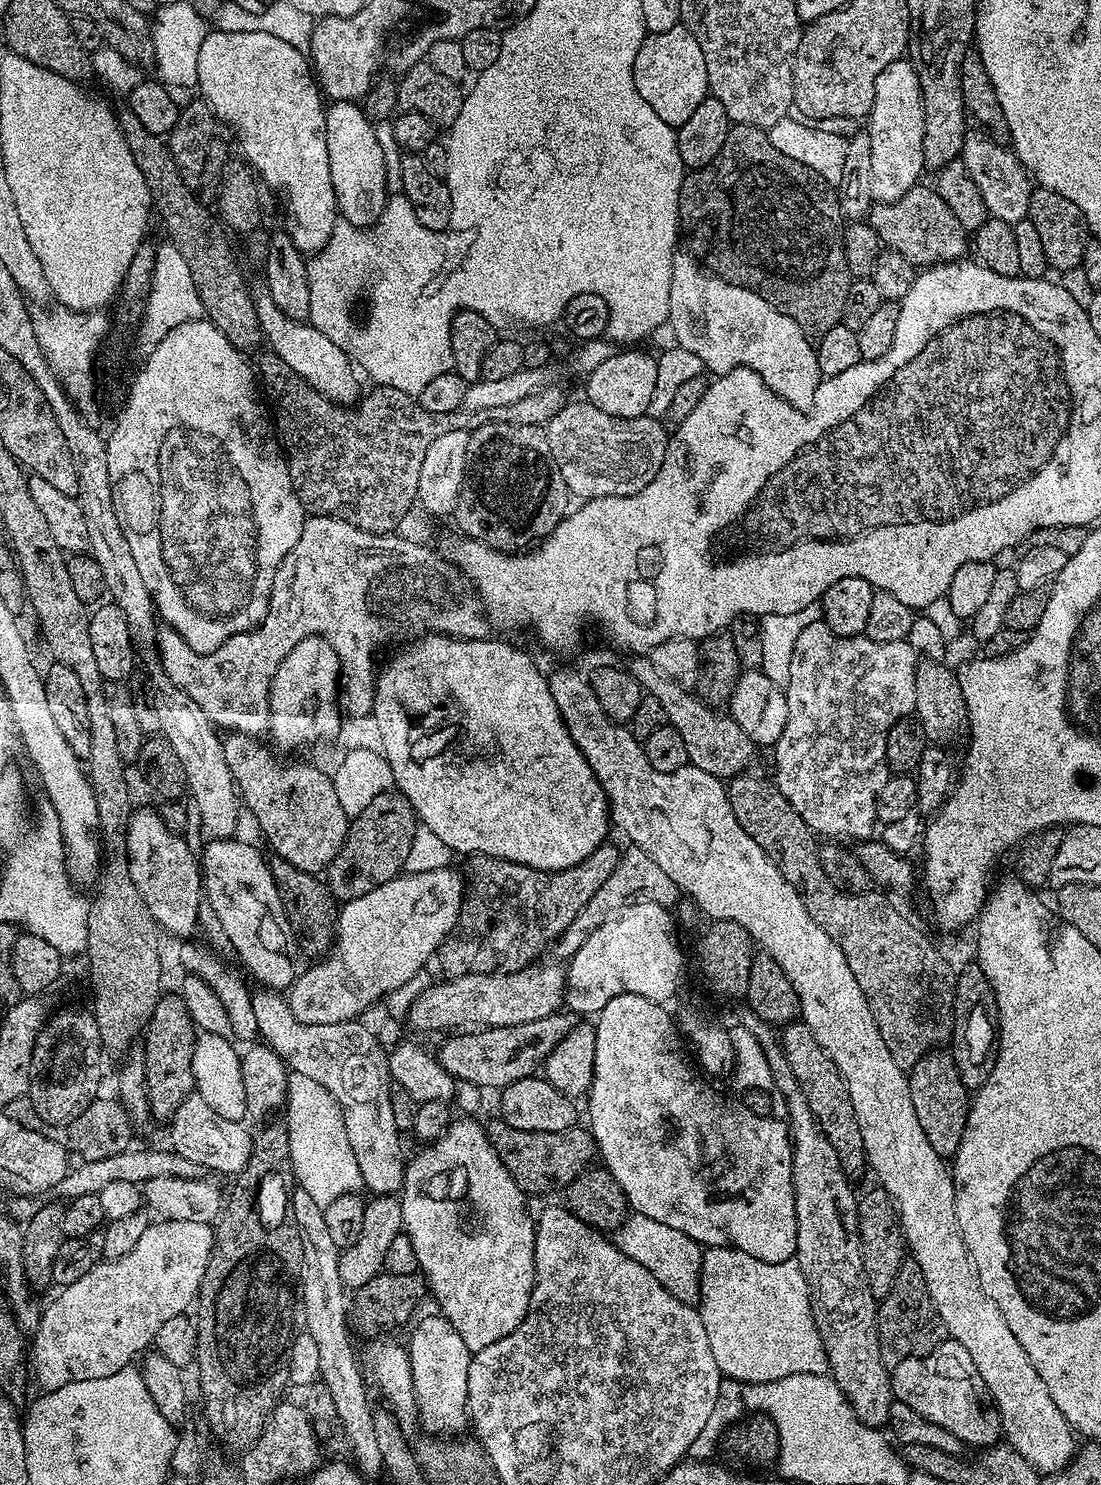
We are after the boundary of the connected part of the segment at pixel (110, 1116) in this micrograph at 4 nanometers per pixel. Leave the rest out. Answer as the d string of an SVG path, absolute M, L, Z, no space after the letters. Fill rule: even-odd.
M28 1095L14 1098L14 1102L3 1105L2 1110L11 1120L18 1122L18 1126L26 1126L26 1130L43 1132L51 1140L57 1140L73 1157L80 1156L76 1158L81 1161L97 1160L98 1158L114 1158L114 1154L127 1152L134 1144L132 1120L128 1117L127 1110L119 1104L121 1101L116 1100L103 1100L103 1098L93 1100L92 1104L86 1106L86 1110L82 1110L82 1114L78 1114L78 1118L74 1118L74 1122L69 1124L45 1124L38 1110L34 1110L32 1100Z

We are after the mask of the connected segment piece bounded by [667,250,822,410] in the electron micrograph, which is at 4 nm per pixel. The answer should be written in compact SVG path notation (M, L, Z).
M680 250L672 258L672 281L670 282L670 310L667 327L679 347L690 350L700 358L705 369L712 374L723 374L735 368L749 368L762 378L762 382L776 396L781 396L790 406L801 410L811 408L814 394L821 382L820 367L813 341L798 326L794 318L778 309L769 310L762 300L735 288L724 287L717 280L709 280L700 274L687 250Z

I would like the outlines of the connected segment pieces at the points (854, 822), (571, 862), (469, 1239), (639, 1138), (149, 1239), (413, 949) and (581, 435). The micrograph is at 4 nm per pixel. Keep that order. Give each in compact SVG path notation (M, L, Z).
M824 623L811 624L806 626L806 630L802 630L802 634L798 634L798 642L794 642L794 654L790 658L790 682L786 689L788 693L788 709L786 710L786 730L782 730L782 738L778 738L778 742L774 746L776 752L776 776L774 775L774 783L776 788L786 798L786 802L790 802L790 806L794 806L794 810L798 810L798 814L802 818L802 822L806 822L806 826L813 834L820 838L827 838L832 842L852 842L848 840L856 840L855 842L863 842L873 835L872 827L877 827L878 821L876 817L877 800L883 787L890 777L890 769L886 762L886 734L890 734L890 726L894 726L894 722L898 722L903 716L910 716L916 710L916 695L914 694L914 674L916 673L917 654L914 646L910 646L907 640L899 640L898 642L874 642L870 637L863 634L858 636L839 636L830 630L830 626Z
M432 634L427 637L428 648L421 652L400 652L385 668L383 665L376 673L376 693L371 714L371 719L376 720L376 732L380 735L379 751L393 772L395 791L408 800L417 821L423 827L434 830L437 838L446 842L453 853L493 856L543 872L557 872L578 866L578 862L590 858L590 854L594 854L594 850L598 850L598 846L609 839L608 828L610 829L608 808L584 808L580 804L608 804L608 799L598 778L590 770L582 750L578 750L574 738L570 738L566 730L562 714L554 702L554 696L550 694L548 676L540 673L539 666L522 649L515 648L504 640L492 639L461 640L454 636Z
M476 1118L453 1119L448 1125L447 1131L441 1133L435 1140L425 1143L421 1152L416 1157L409 1159L404 1166L404 1186L398 1199L402 1206L402 1218L404 1219L403 1231L414 1242L414 1254L418 1254L418 1269L426 1277L426 1283L431 1299L436 1299L439 1315L446 1317L450 1326L458 1330L462 1342L466 1342L469 1353L478 1350L486 1350L498 1338L506 1338L506 1334L514 1331L526 1318L530 1306L530 1294L536 1281L536 1263L534 1262L534 1250L536 1249L536 1226L533 1213L528 1213L526 1194L514 1182L510 1170L498 1158L494 1146L488 1140L488 1133L483 1123L479 1124Z
M622 994L618 998L610 998L610 1002L606 1002L604 1009L595 1017L594 1078L592 1089L586 1097L586 1103L588 1103L586 1124L596 1140L596 1151L603 1167L607 1168L616 1179L618 1186L622 1186L632 1212L642 1214L646 1218L654 1218L654 1222L662 1222L672 1227L673 1230L682 1230L682 1234L686 1234L701 1246L737 1248L750 1254L750 1258L758 1258L762 1262L775 1264L793 1259L796 1255L796 1207L792 1185L792 1136L788 1133L787 1123L773 1115L759 1116L749 1108L745 1108L743 1103L736 1101L735 1104L734 1101L719 1096L707 1084L709 1081L694 1067L686 1051L686 1044L682 1039L682 1032L677 1021L674 1016L672 1020L671 1014L664 1008L667 1007L663 1003L650 998L642 998L638 994Z
M157 1219L143 1231L134 1250L116 1259L105 1259L82 1274L78 1282L63 1285L57 1291L60 1293L43 1305L40 1324L30 1340L30 1368L35 1383L37 1380L41 1389L51 1390L70 1382L110 1378L110 1374L129 1367L155 1341L158 1330L162 1330L169 1318L183 1316L193 1307L200 1295L202 1274L206 1274L213 1243L212 1224Z
M449 866L429 872L399 874L368 894L345 903L336 918L336 940L330 954L317 959L308 969L297 975L286 999L294 1018L303 1024L333 1024L363 1017L363 1012L375 1000L383 1001L388 993L398 990L406 982L421 975L424 963L440 951L449 932L456 927L460 908L466 895L466 880Z
M568 402L558 410L558 414L554 414L554 418L548 420L546 431L550 442L550 454L558 474L562 474L573 497L580 496L581 501L586 501L607 496L629 496L646 487L654 478L654 474L658 474L662 458L666 454L669 433L664 432L663 427L665 428L665 425L659 419L647 414L638 418L618 418L606 414L606 410L598 410L598 406L587 402Z

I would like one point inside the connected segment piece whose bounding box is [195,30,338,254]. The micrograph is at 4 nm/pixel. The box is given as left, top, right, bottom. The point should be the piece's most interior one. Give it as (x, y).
(265, 89)

